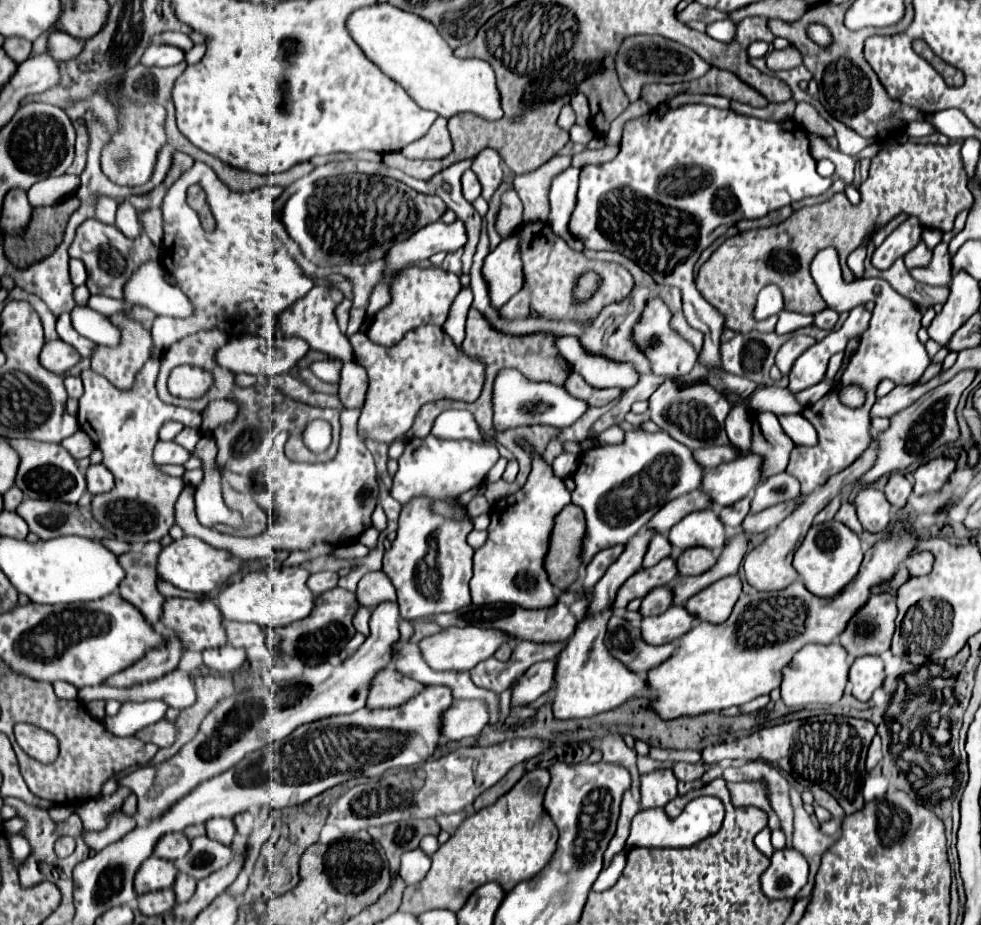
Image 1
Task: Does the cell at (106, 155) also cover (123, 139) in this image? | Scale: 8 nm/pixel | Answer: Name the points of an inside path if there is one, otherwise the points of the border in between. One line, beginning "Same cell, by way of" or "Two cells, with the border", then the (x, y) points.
Same cell, by way of (116, 149)

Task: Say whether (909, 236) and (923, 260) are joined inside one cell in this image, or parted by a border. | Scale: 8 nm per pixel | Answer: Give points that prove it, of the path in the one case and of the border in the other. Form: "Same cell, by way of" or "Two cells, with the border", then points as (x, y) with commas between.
Two cells, with the border (904, 257), (905, 254), (907, 254), (907, 252), (911, 252), (911, 250), (913, 250), (915, 246), (918, 246), (922, 241)

